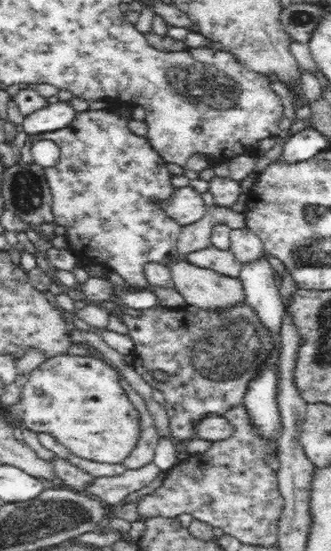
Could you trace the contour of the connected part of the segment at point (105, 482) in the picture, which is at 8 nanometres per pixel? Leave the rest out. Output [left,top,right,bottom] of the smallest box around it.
[85,462,161,505]

